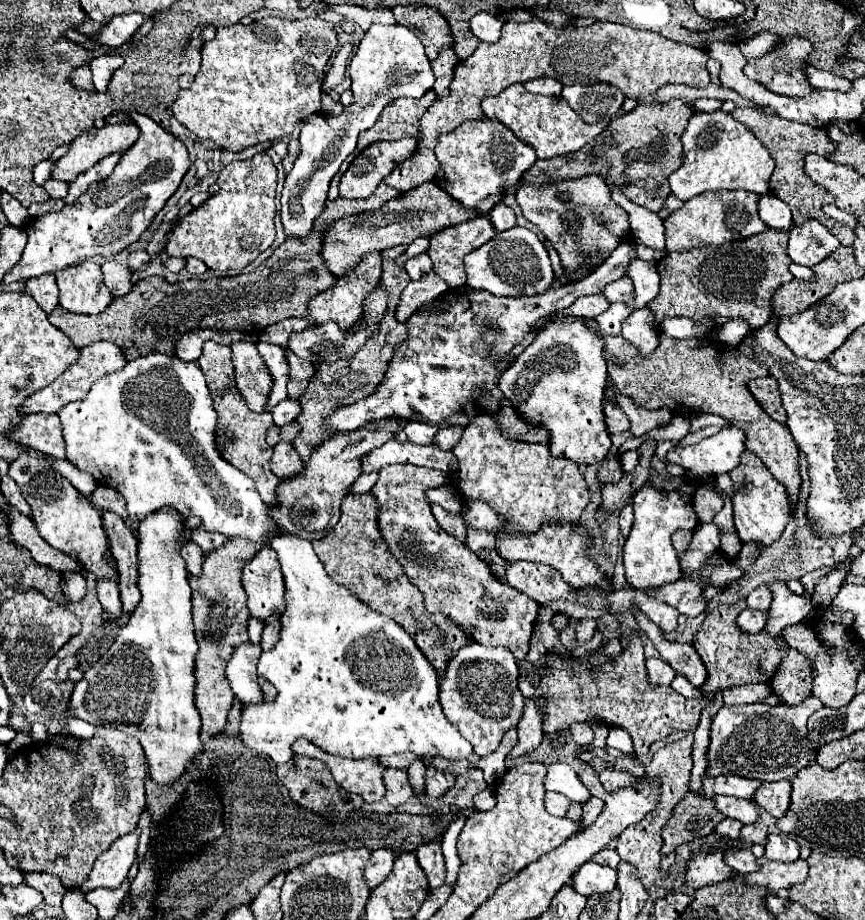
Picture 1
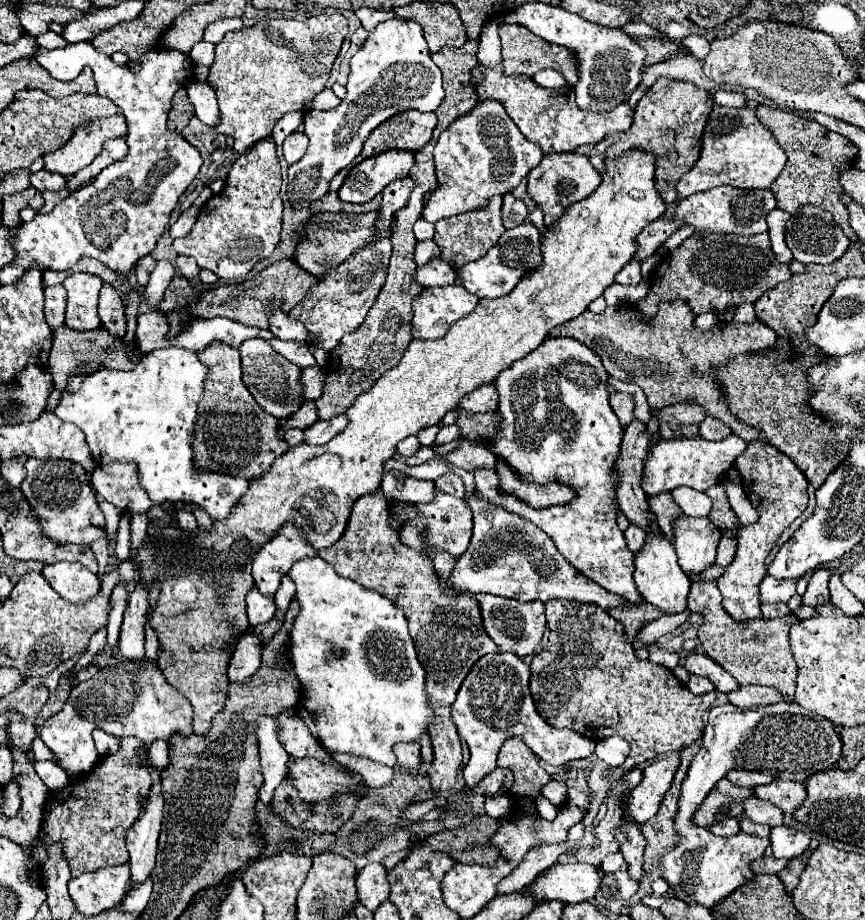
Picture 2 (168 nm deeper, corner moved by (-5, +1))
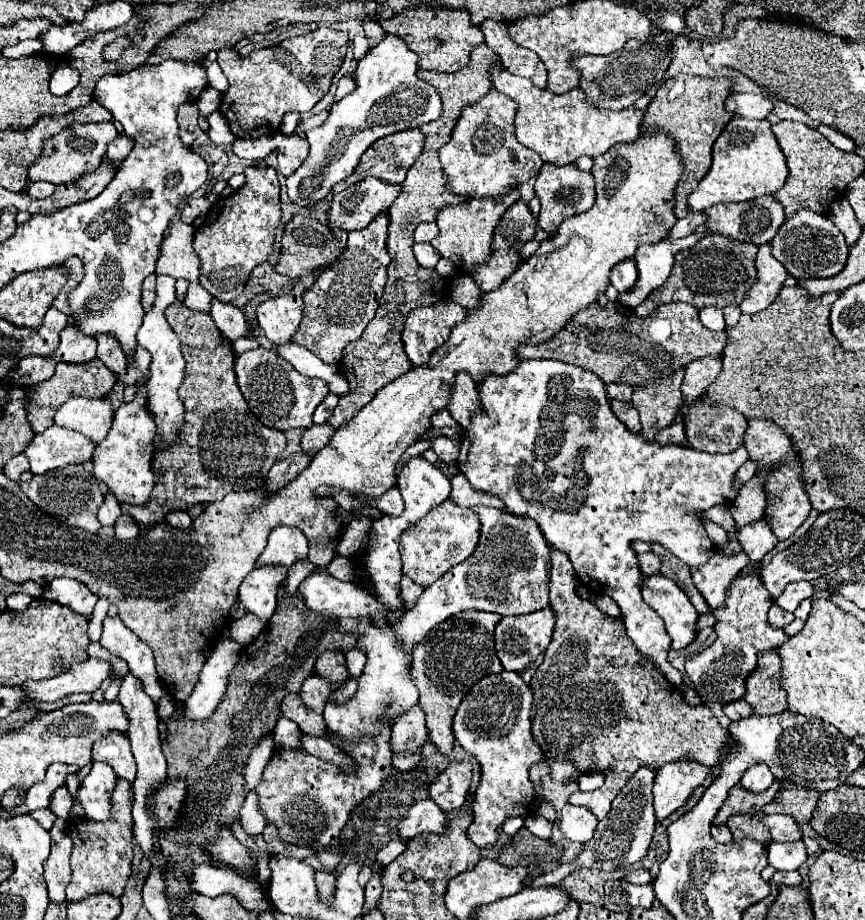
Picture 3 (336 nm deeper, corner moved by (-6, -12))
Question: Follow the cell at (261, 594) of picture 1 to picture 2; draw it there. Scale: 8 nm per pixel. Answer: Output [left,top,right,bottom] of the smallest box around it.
[252,528,316,598]

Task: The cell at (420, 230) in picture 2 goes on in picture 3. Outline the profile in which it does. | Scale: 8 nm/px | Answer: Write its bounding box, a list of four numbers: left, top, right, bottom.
[415,223,437,243]

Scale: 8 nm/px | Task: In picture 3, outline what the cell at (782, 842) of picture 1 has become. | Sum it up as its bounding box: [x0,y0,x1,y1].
[769,841,807,871]

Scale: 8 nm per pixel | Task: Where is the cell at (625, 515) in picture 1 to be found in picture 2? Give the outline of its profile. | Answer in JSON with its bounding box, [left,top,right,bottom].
[624,524,644,552]

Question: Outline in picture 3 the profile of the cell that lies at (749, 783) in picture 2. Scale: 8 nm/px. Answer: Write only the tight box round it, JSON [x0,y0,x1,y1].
[741,761,775,793]

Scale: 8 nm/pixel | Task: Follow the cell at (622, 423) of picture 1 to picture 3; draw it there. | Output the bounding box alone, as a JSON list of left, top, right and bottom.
[611,401,641,433]

